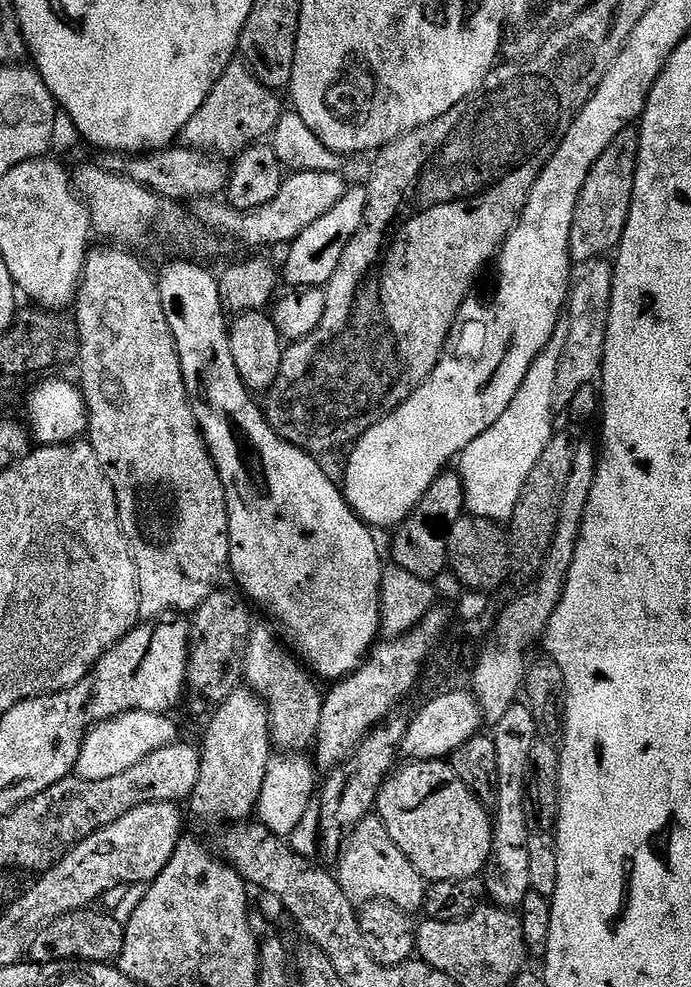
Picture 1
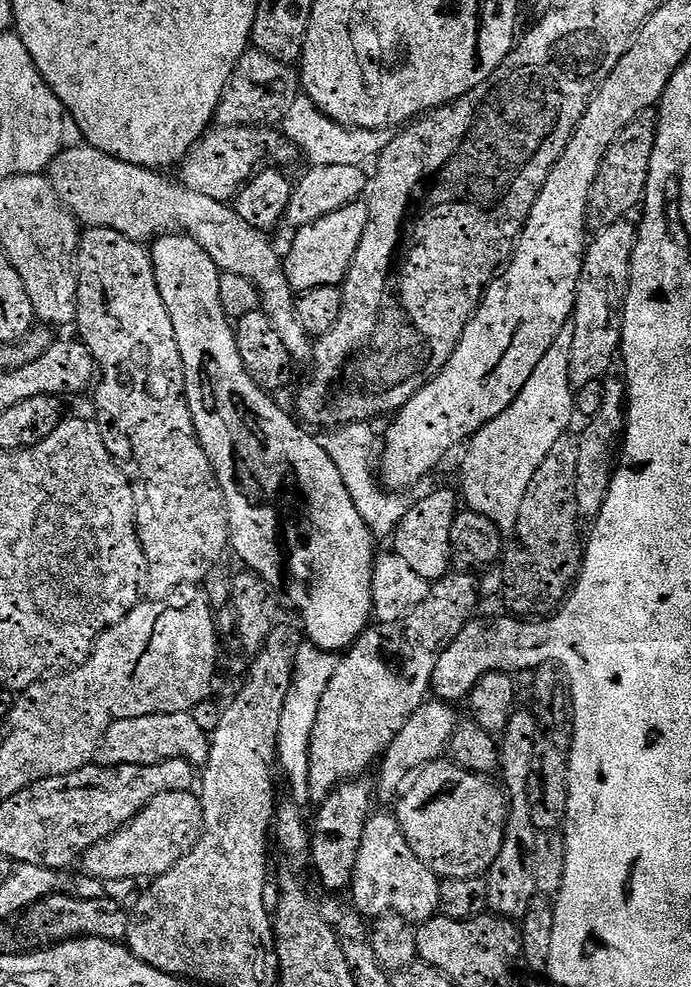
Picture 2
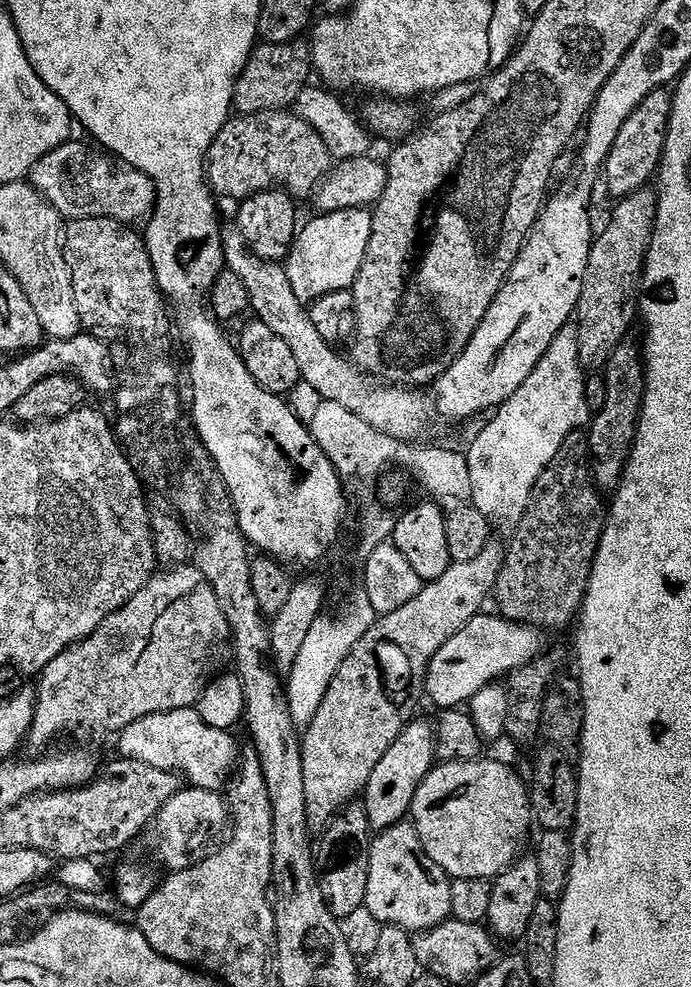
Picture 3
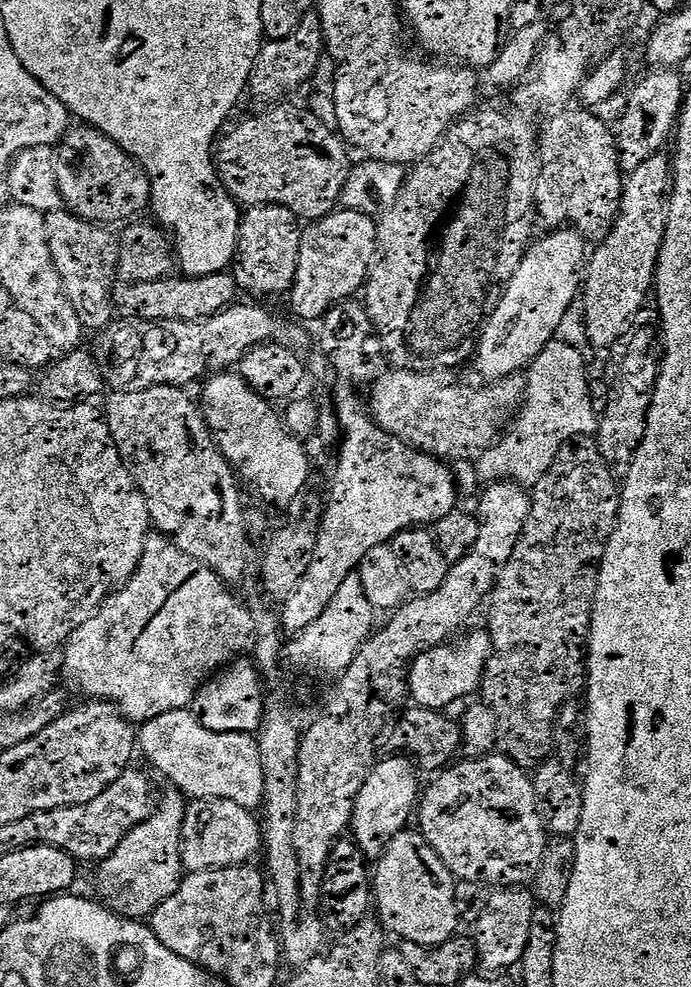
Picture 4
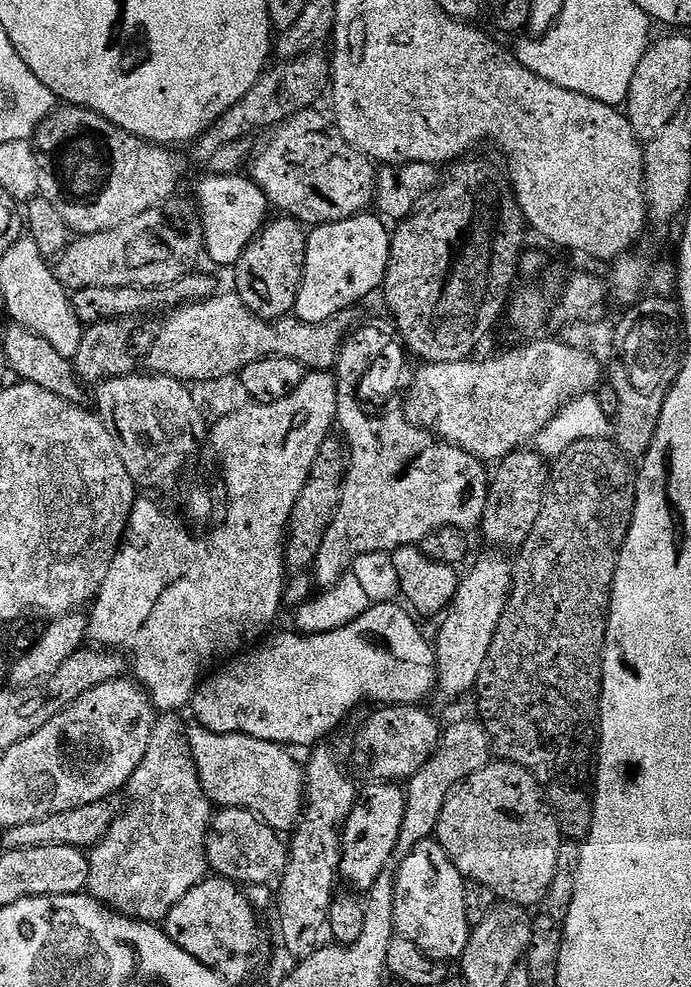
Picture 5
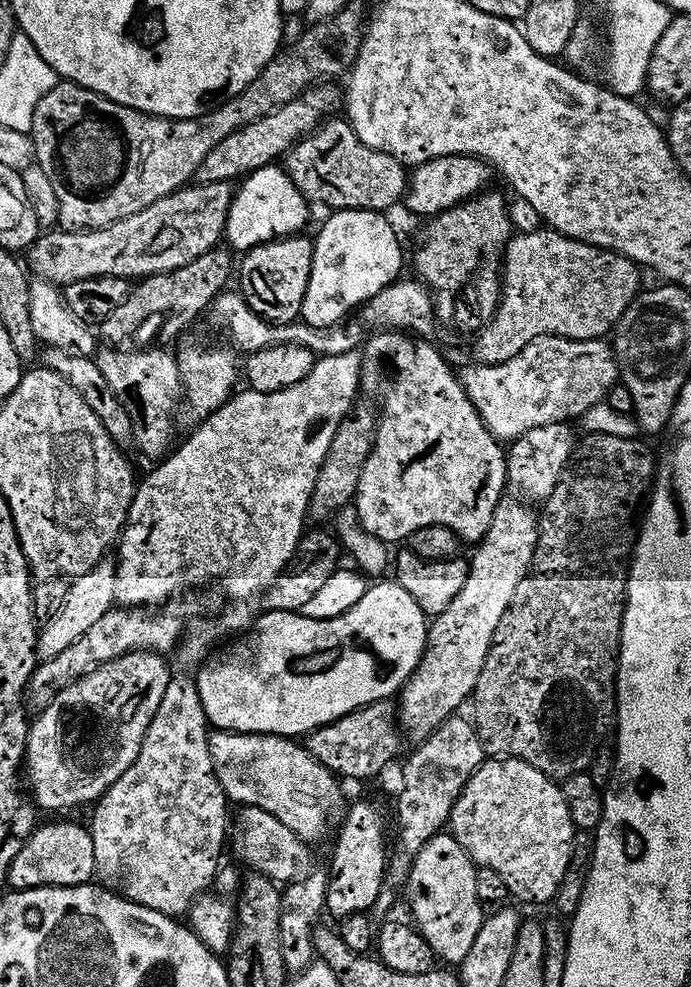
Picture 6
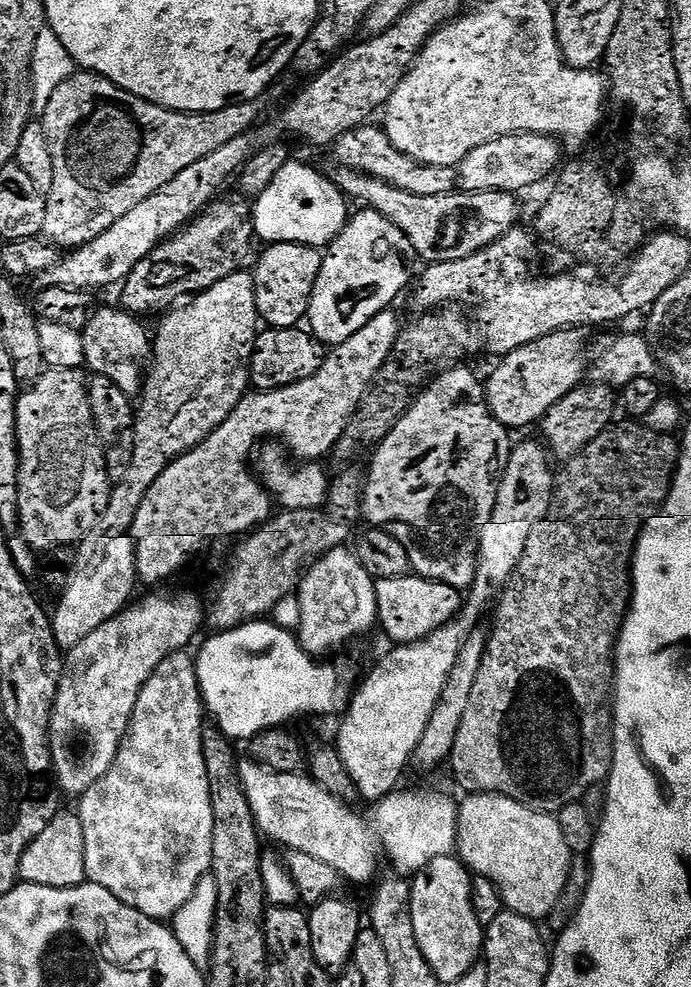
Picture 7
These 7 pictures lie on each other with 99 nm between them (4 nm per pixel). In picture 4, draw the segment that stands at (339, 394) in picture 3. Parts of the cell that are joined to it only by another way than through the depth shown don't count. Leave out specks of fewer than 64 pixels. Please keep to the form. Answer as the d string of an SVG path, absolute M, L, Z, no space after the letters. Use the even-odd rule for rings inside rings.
M452 370L442 372L393 371L371 389L372 408L370 415L376 426L392 436L397 436L411 448L427 452L445 462L472 460L479 458L489 447L497 443L506 429L517 417L525 401L526 380L523 375L508 376L504 380L481 383L481 388L471 388L468 384L456 384L457 373Z

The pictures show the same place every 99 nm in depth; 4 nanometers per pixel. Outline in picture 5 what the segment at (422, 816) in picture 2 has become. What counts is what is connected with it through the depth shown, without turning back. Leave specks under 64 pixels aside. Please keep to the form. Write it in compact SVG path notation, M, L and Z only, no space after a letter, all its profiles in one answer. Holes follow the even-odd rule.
M489 762L460 781L442 806L434 836L456 869L469 881L490 886L501 901L519 904L527 909L531 909L532 904L539 905L550 890L562 841L560 828L552 809L548 807L541 781L529 769L511 762Z

